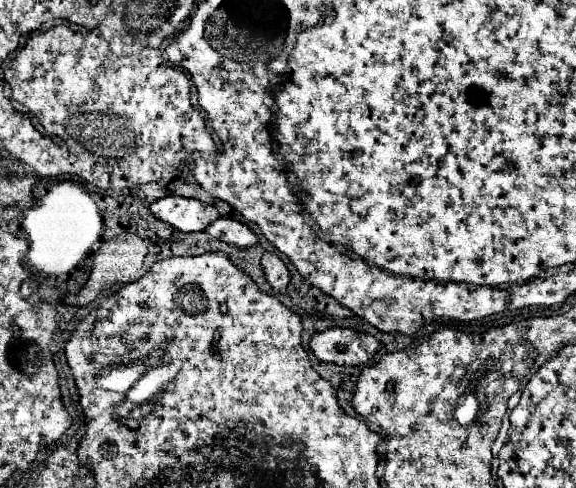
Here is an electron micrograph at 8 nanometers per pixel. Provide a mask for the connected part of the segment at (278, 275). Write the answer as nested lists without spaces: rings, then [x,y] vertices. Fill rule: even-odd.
[[[263,253],[263,257],[261,257],[261,267],[263,267],[263,273],[265,273],[267,283],[269,283],[277,293],[283,293],[283,291],[287,289],[289,281],[291,281],[285,263],[283,263],[275,253]]]

